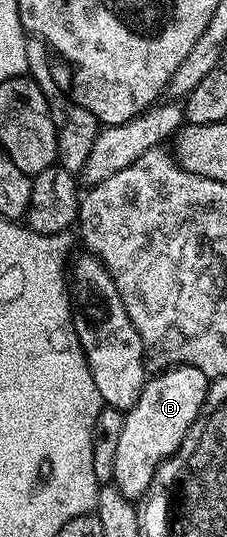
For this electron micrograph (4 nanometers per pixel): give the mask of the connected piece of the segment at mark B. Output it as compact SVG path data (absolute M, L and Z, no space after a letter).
M171 367L147 378L136 405L133 409L125 412L126 427L120 433L120 442L116 453L116 469L112 483L113 486L120 489L120 493L124 497L138 501L146 494L156 469L169 455L176 454L180 449L188 429L196 421L196 417L204 405L204 397L208 393L210 384L211 380L195 367Z

